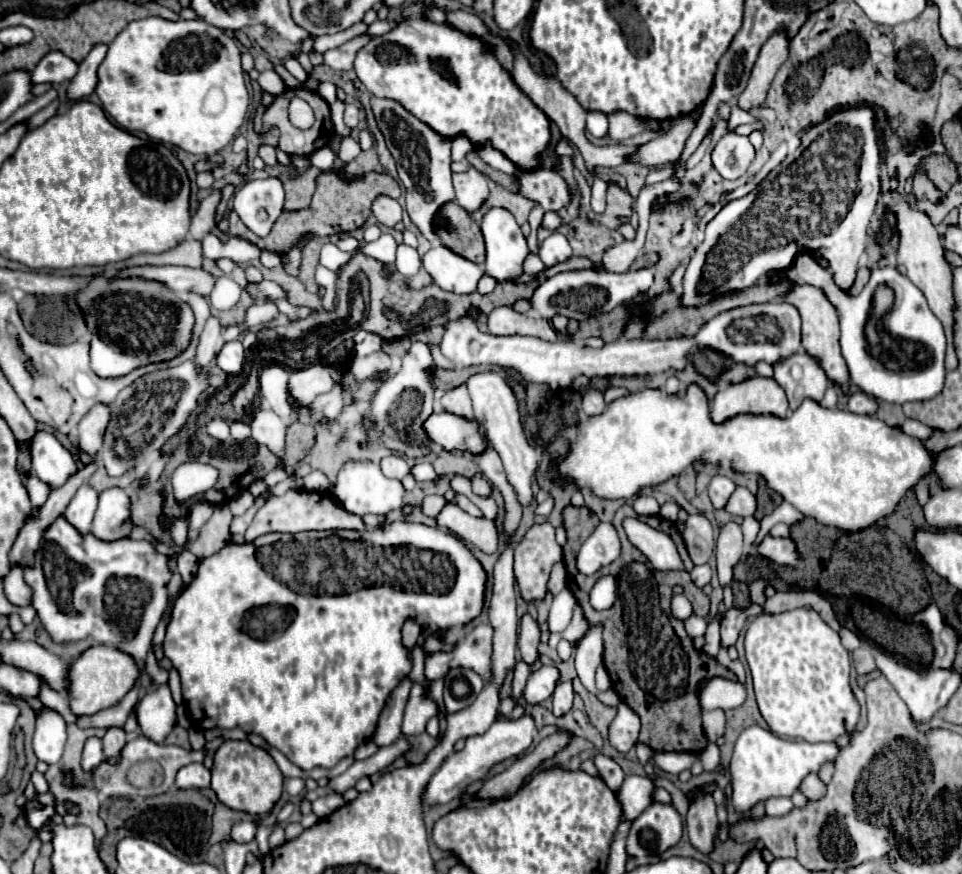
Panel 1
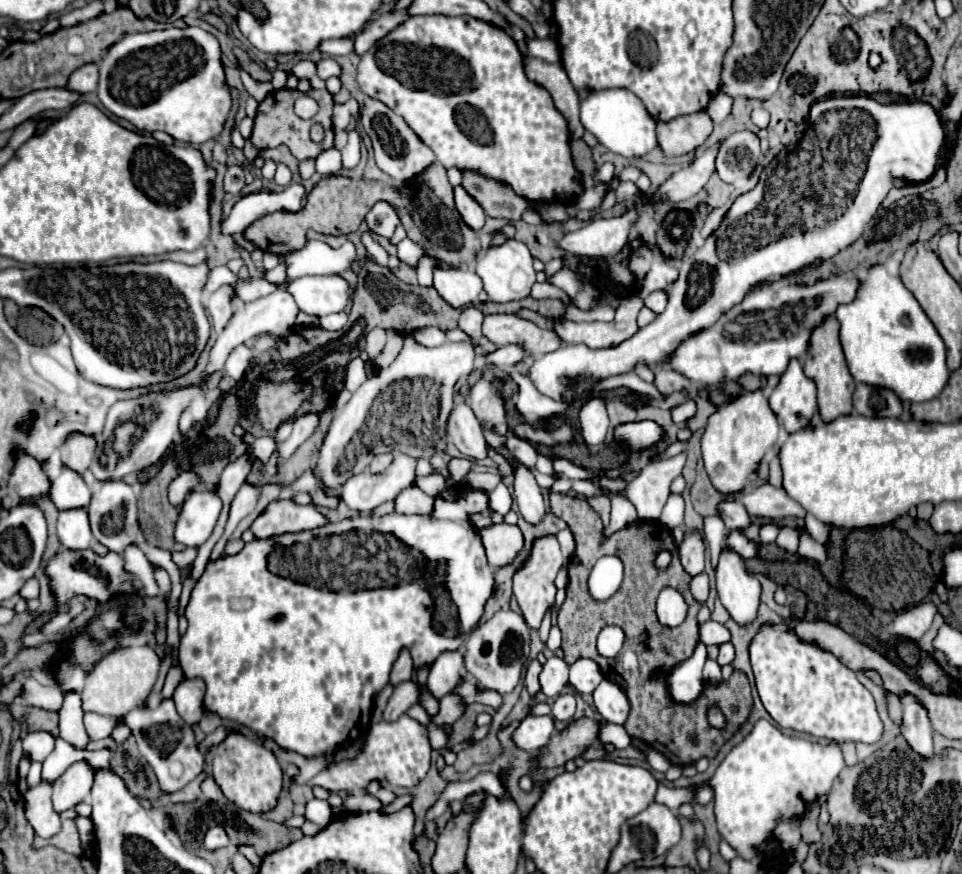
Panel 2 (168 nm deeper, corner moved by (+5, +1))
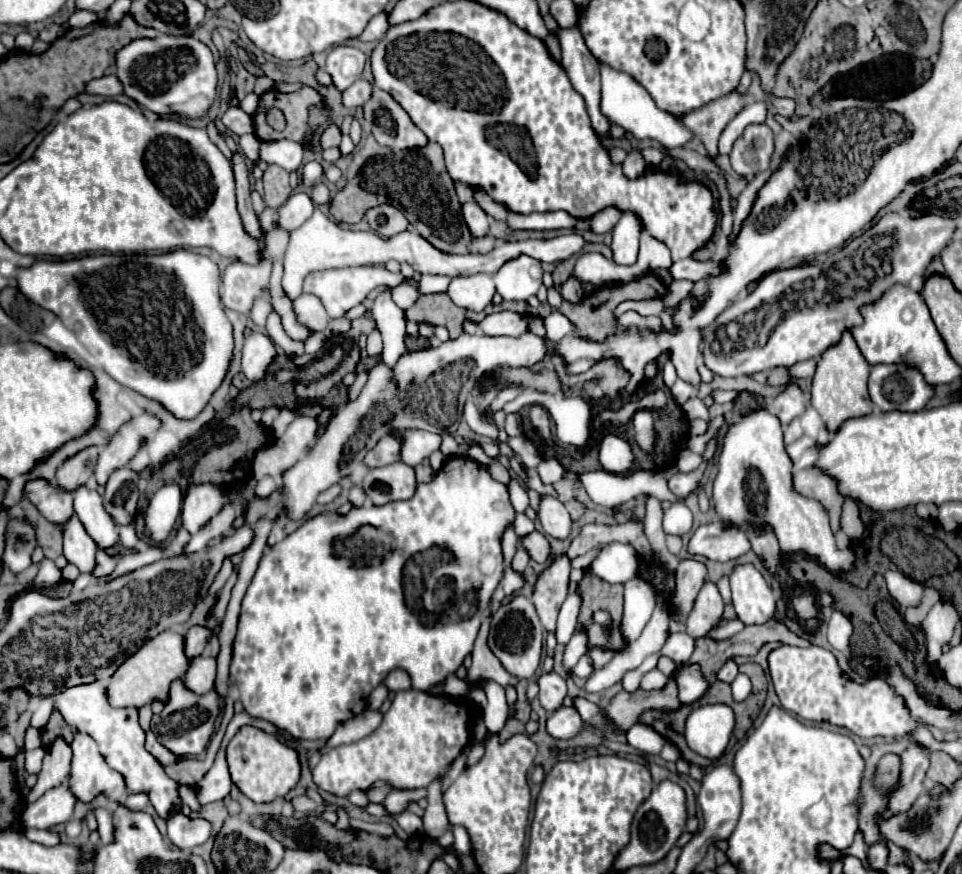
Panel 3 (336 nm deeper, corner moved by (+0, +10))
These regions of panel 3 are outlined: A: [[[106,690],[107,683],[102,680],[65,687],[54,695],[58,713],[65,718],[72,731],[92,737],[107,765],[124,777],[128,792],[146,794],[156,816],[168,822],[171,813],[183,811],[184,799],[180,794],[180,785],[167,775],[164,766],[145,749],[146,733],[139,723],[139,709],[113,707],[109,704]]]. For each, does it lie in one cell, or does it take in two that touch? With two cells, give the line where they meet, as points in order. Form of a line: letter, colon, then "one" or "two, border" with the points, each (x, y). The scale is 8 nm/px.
A: one

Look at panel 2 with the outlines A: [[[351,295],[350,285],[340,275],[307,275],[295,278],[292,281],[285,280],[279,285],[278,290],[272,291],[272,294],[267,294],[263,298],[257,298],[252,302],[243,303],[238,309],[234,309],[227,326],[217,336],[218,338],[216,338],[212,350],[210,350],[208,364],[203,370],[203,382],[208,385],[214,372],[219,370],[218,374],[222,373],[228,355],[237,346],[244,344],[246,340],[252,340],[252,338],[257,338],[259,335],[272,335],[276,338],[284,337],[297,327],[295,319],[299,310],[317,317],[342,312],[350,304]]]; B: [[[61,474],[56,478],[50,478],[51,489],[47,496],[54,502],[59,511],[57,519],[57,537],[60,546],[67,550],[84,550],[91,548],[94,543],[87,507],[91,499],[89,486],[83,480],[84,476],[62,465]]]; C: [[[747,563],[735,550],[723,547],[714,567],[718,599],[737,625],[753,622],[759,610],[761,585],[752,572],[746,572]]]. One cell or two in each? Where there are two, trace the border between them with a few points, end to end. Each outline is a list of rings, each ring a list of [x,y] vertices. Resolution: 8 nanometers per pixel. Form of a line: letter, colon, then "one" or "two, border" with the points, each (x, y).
A: two, border (282, 284), (282, 288), (294, 300), (299, 309)
B: two, border (86, 507), (61, 509), (59, 511)
C: one

